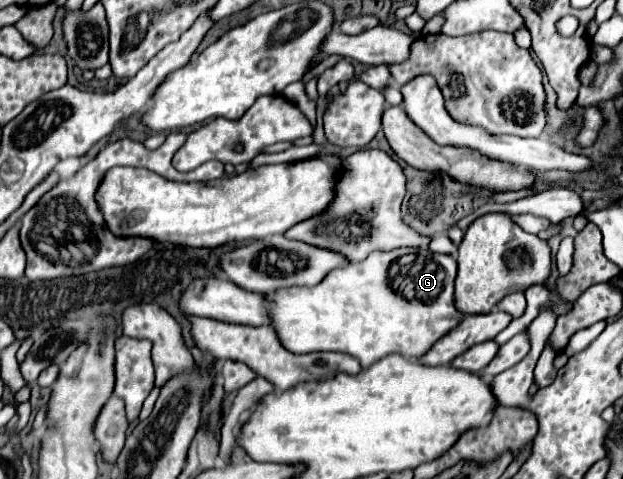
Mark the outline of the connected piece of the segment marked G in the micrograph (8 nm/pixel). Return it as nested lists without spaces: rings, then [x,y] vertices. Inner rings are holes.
[[[413,246],[413,248],[395,248],[395,250],[377,250],[377,252],[371,252],[365,260],[361,262],[351,262],[349,266],[345,268],[337,268],[333,272],[329,272],[317,286],[311,286],[311,288],[283,288],[283,290],[277,290],[275,294],[271,294],[269,298],[275,302],[273,310],[271,310],[271,320],[273,320],[273,326],[281,338],[281,344],[293,352],[293,354],[307,354],[307,352],[343,352],[343,354],[351,354],[353,358],[359,360],[359,364],[363,368],[369,368],[371,364],[375,364],[377,360],[397,352],[397,354],[403,354],[405,358],[409,360],[419,360],[419,356],[423,356],[425,352],[429,352],[429,348],[441,340],[441,336],[447,336],[453,328],[457,328],[457,324],[465,318],[463,312],[459,312],[455,308],[455,300],[453,300],[453,280],[457,276],[457,262],[451,254],[435,254],[431,252],[429,248],[423,248],[423,246]]]

